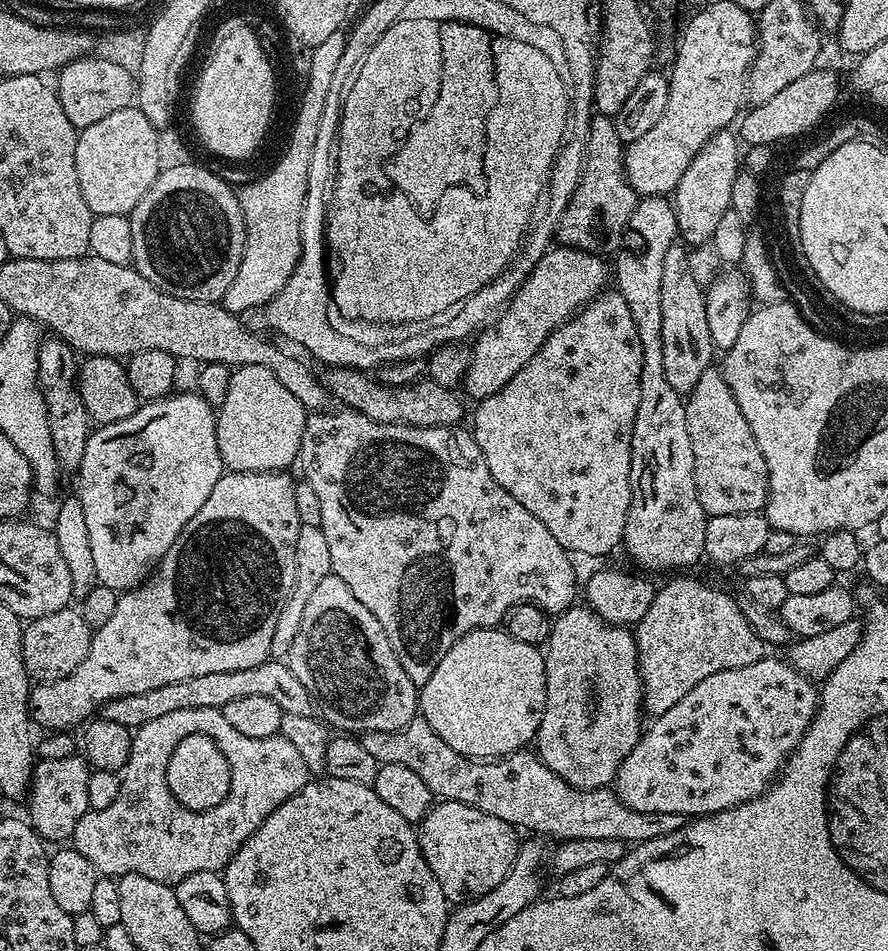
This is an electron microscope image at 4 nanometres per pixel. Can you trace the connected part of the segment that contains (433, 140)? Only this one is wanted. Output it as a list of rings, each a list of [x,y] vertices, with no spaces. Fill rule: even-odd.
[[[450,20],[440,25],[440,37],[442,38],[442,78],[440,79],[440,89],[438,90],[438,98],[434,102],[434,106],[430,110],[430,114],[426,114],[426,118],[420,121],[404,140],[404,143],[388,157],[386,161],[386,171],[388,179],[392,182],[393,187],[399,189],[400,192],[406,194],[407,198],[415,205],[420,215],[428,218],[432,213],[437,211],[440,197],[447,188],[456,186],[466,186],[476,194],[484,194],[486,192],[486,175],[484,173],[484,131],[486,130],[486,122],[490,110],[496,100],[496,82],[494,68],[494,54],[492,53],[493,35],[485,28],[479,28],[473,24],[467,24],[461,20]]]

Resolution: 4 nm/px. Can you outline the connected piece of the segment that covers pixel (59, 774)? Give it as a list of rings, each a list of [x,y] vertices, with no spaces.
[[[80,754],[70,758],[37,759],[36,767],[32,770],[32,787],[28,789],[26,797],[26,805],[28,804],[26,816],[41,840],[67,841],[72,835],[74,826],[78,826],[80,819],[90,811],[86,798],[89,771],[87,759]]]

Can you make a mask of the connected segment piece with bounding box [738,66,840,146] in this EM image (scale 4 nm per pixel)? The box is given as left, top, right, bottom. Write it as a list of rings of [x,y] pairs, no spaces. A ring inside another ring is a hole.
[[[817,66],[802,78],[790,82],[770,102],[762,102],[757,108],[749,107],[739,121],[738,136],[745,145],[766,144],[776,146],[779,140],[792,140],[803,132],[808,132],[832,107],[840,96],[840,80],[828,68]]]

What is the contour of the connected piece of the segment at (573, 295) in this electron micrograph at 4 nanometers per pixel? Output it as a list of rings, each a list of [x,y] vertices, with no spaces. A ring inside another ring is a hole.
[[[553,246],[548,249],[548,253],[538,262],[538,266],[530,270],[530,274],[503,305],[504,313],[497,318],[496,324],[489,323],[475,337],[476,344],[471,345],[472,361],[468,363],[468,372],[462,381],[462,388],[468,391],[469,401],[472,399],[472,402],[479,402],[490,398],[490,394],[498,394],[498,390],[502,390],[502,386],[506,386],[506,382],[510,382],[510,378],[514,378],[514,374],[518,374],[518,370],[522,370],[522,366],[526,366],[526,362],[530,362],[534,354],[538,354],[538,350],[555,328],[560,328],[565,322],[571,320],[581,308],[587,306],[591,300],[596,299],[609,287],[610,268],[609,265],[608,268],[604,265],[604,260],[603,255],[583,252],[577,248]]]

